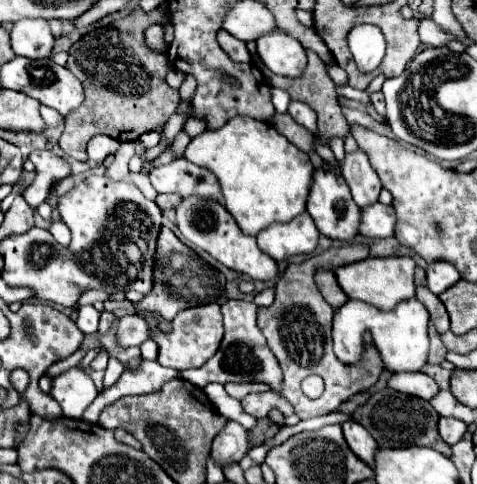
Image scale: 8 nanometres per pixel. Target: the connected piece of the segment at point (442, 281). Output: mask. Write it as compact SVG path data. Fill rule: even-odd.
M448 261L428 263L428 269L426 269L426 285L436 295L440 295L442 291L446 291L456 281L460 281L460 273L456 271L456 267L452 263L448 263Z

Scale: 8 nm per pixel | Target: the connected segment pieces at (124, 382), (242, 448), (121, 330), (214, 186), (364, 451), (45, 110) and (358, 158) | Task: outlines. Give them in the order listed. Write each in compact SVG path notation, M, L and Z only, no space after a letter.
M142 361L142 365L138 367L138 371L124 371L120 381L102 391L94 403L86 409L84 413L84 419L88 423L96 423L98 421L98 415L100 411L108 405L108 403L114 403L116 399L124 397L124 395L146 395L146 393L152 393L152 391L158 391L162 387L162 383L166 383L168 379L174 379L178 377L178 373L174 369L166 369L162 367L158 361Z
M228 421L212 443L212 457L218 465L230 465L238 463L246 455L246 449L248 431L240 423Z
M138 315L120 317L120 321L118 321L118 325L116 325L116 333L118 333L118 345L120 345L120 347L140 345L142 341L150 339L146 321L144 321L142 317L138 317Z
M176 159L164 167L150 171L150 183L158 193L180 193L184 195L202 195L220 199L220 185L216 177L188 159Z
M346 421L342 429L344 429L346 443L354 451L354 455L358 455L364 463L372 465L374 451L376 451L376 441L372 439L372 435L360 423L354 423L354 421Z
M40 105L40 115L42 115L42 119L44 119L44 123L46 123L48 127L56 127L56 125L64 123L64 117L56 115L56 113L54 113L50 107L46 107L46 105Z
M356 147L356 151L352 153L346 153L344 161L340 163L340 169L358 207L368 207L378 201L382 183L368 161L368 155L360 147Z

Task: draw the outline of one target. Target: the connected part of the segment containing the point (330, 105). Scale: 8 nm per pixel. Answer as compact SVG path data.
M306 51L308 53L308 65L306 65L306 71L300 79L274 79L272 71L268 71L264 67L264 63L260 63L260 59L254 61L254 65L262 71L262 75L266 77L266 81L272 85L272 87L282 87L290 93L292 99L296 101L302 101L302 103L308 103L316 113L318 113L318 129L320 129L320 141L322 143L328 143L328 137L332 135L342 135L346 137L346 133L350 131L348 123L344 117L340 117L340 107L338 107L338 97L336 97L336 85L334 81L326 75L326 69L324 69L324 63L322 59L314 53L314 51Z

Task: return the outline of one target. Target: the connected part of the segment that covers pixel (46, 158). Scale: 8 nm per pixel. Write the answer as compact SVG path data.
M34 151L30 153L30 161L36 167L36 177L32 185L26 189L24 199L30 207L38 207L46 201L56 183L70 177L70 165L64 157L58 157L52 151Z

